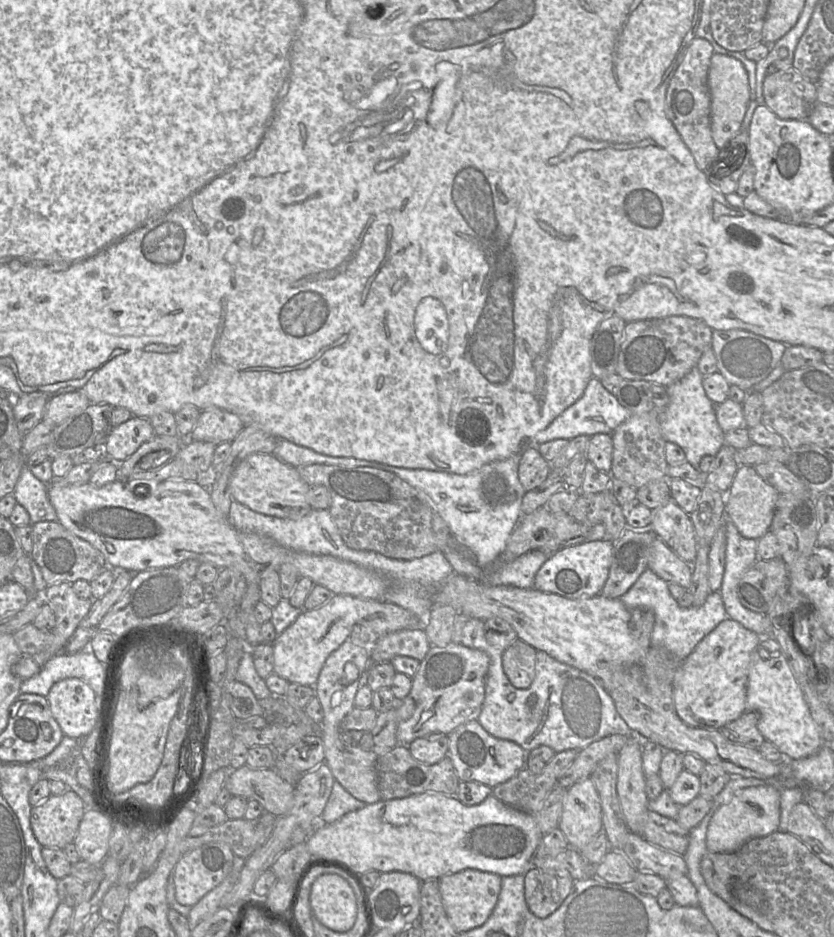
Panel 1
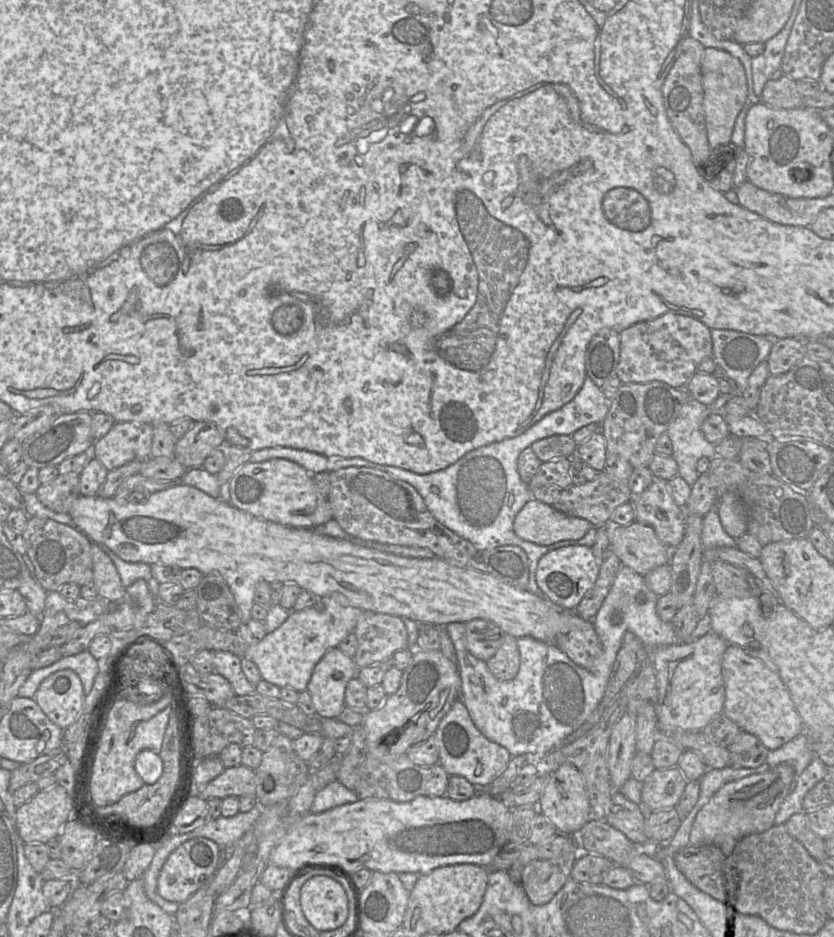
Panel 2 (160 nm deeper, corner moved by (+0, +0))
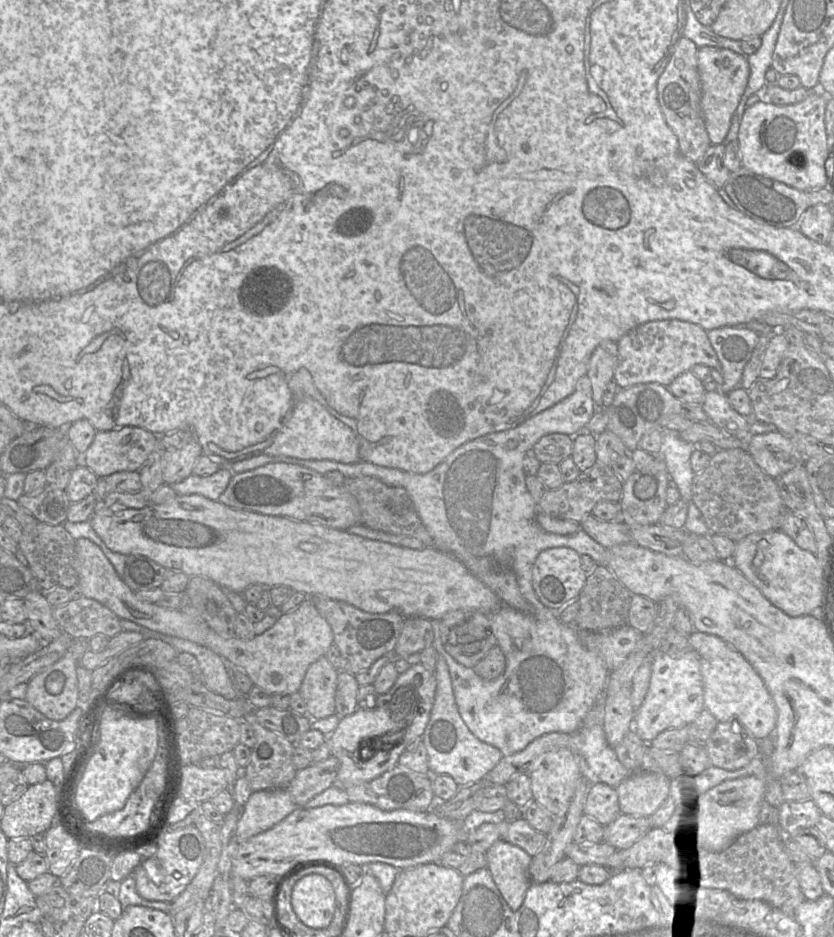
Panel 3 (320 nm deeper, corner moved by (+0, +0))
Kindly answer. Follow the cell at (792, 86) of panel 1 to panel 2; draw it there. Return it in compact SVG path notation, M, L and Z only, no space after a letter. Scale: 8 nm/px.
M783 75L778 80L768 80L764 86L761 101L775 109L804 107L804 97L797 89L796 81Z

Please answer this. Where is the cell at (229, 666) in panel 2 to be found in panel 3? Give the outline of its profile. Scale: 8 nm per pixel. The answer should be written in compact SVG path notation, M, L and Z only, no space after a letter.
M120 618L120 625L122 631L140 632L145 638L157 638L172 645L178 653L192 654L199 663L201 681L208 690L228 700L236 699L240 694L234 687L222 657L209 648L186 639L157 633L127 619Z

